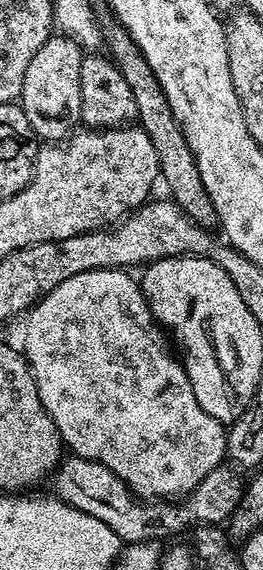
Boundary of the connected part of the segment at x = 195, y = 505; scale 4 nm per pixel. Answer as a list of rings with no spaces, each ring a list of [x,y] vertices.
[[[67,456],[55,468],[53,494],[66,506],[101,520],[101,524],[108,526],[118,536],[120,543],[149,542],[164,540],[170,534],[179,534],[187,525],[226,523],[237,508],[237,500],[241,500],[243,495],[245,478],[238,473],[242,474],[231,464],[213,468],[213,472],[209,472],[209,476],[205,476],[205,480],[201,480],[201,484],[197,484],[186,495],[184,502],[187,503],[178,506],[180,503],[175,500],[140,500],[123,483],[121,476],[109,472],[105,464],[88,458]]]

